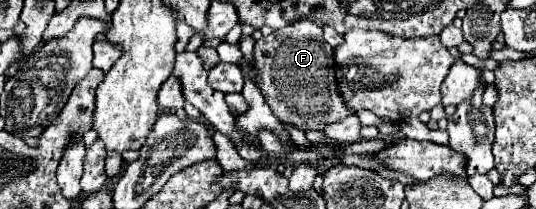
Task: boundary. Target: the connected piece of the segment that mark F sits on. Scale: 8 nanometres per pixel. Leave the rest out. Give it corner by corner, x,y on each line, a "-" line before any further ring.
297,20
281,30
271,32
269,36
263,36
255,42
255,66
259,66
259,88
263,90
263,96
267,104
273,108
275,116
283,124
293,124
301,130
319,130
319,126
327,122
337,122
339,118
345,118
351,114
347,110
335,82
335,60
333,60
333,48
323,40
323,30
311,20

